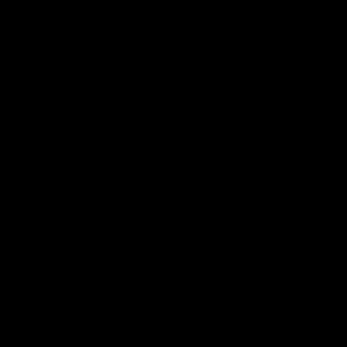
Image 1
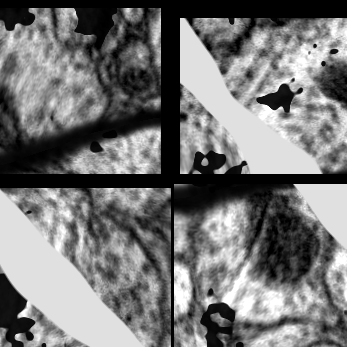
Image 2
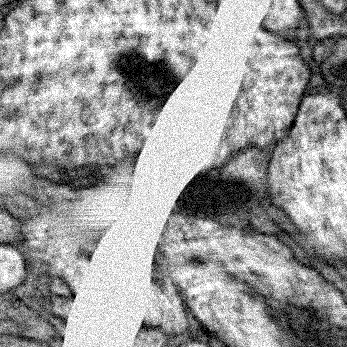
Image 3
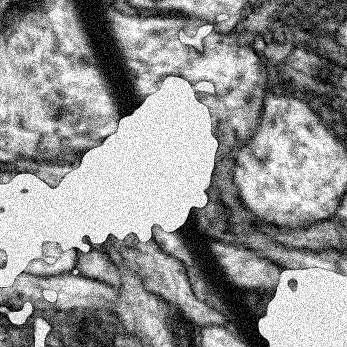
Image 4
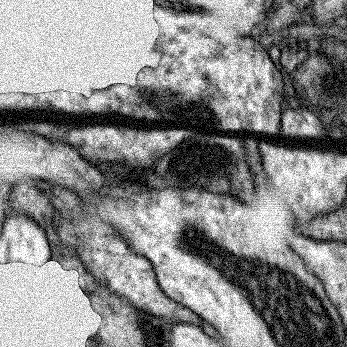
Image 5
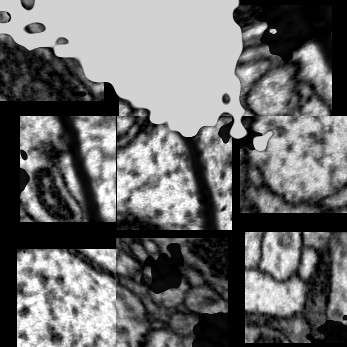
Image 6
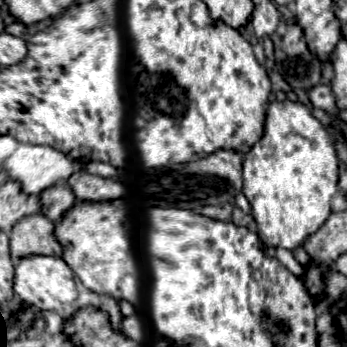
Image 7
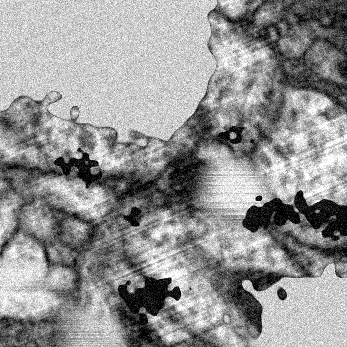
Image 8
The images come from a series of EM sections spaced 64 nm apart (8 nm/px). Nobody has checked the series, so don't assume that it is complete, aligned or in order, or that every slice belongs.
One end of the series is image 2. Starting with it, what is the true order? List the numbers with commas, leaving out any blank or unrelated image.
2, 7, 3, 5, 4, 8, 6

